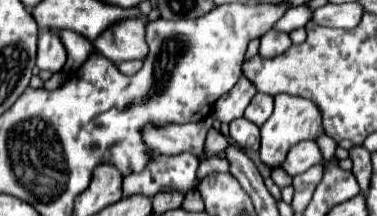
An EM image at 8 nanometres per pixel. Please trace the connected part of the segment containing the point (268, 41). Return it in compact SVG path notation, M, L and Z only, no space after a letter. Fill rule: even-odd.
M269 30L269 32L261 38L259 54L265 56L265 58L273 58L273 56L277 56L277 54L283 54L289 46L291 46L291 38L289 38L287 32Z

